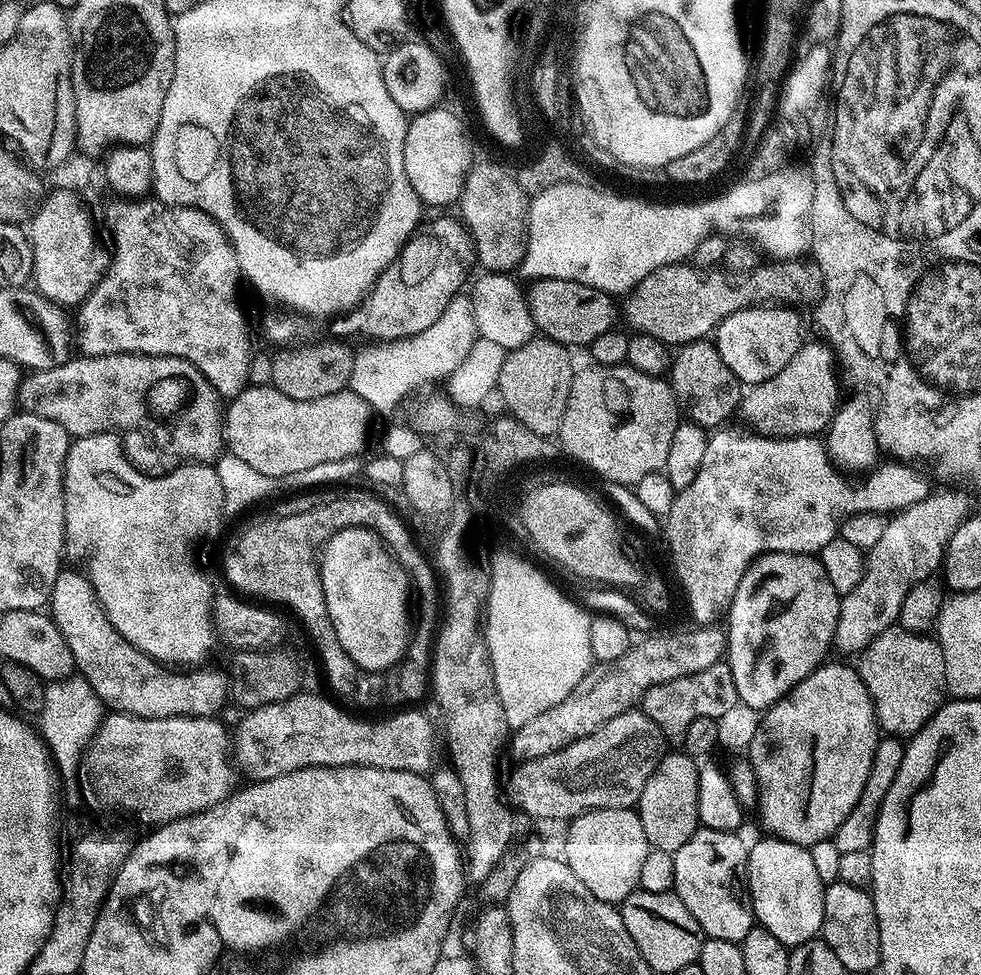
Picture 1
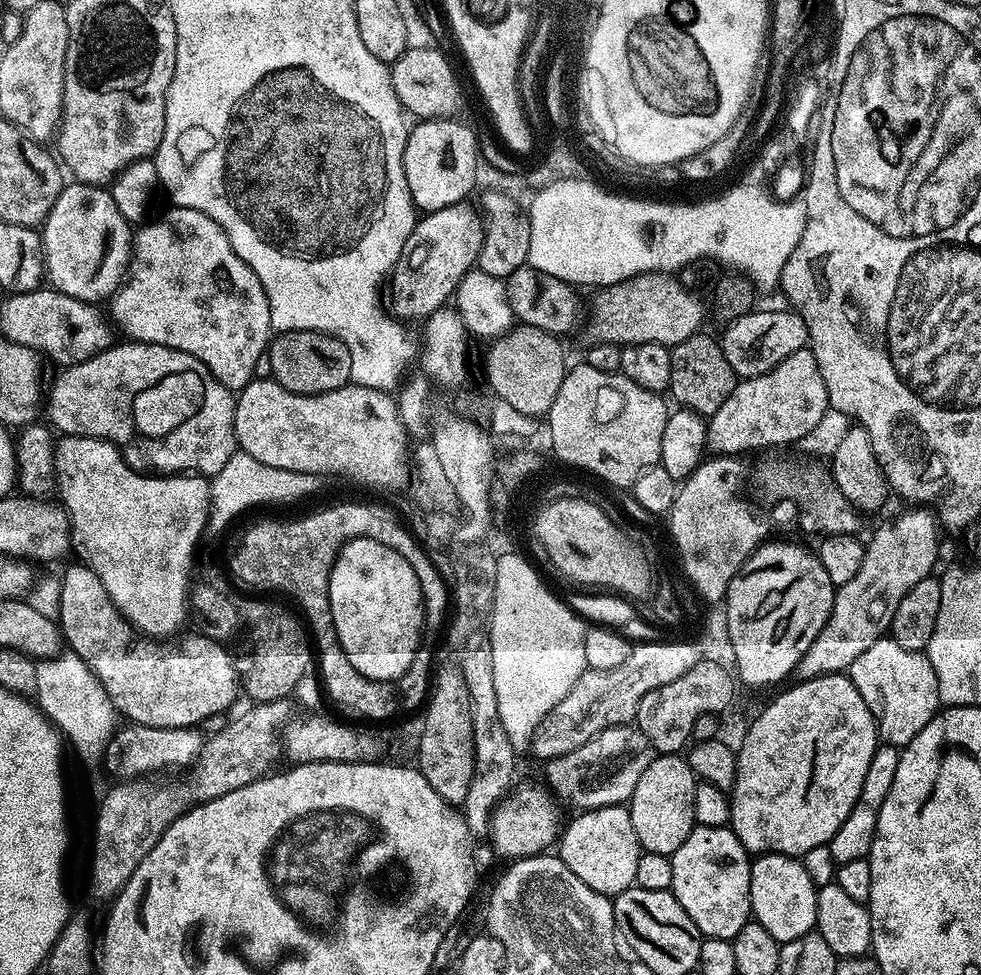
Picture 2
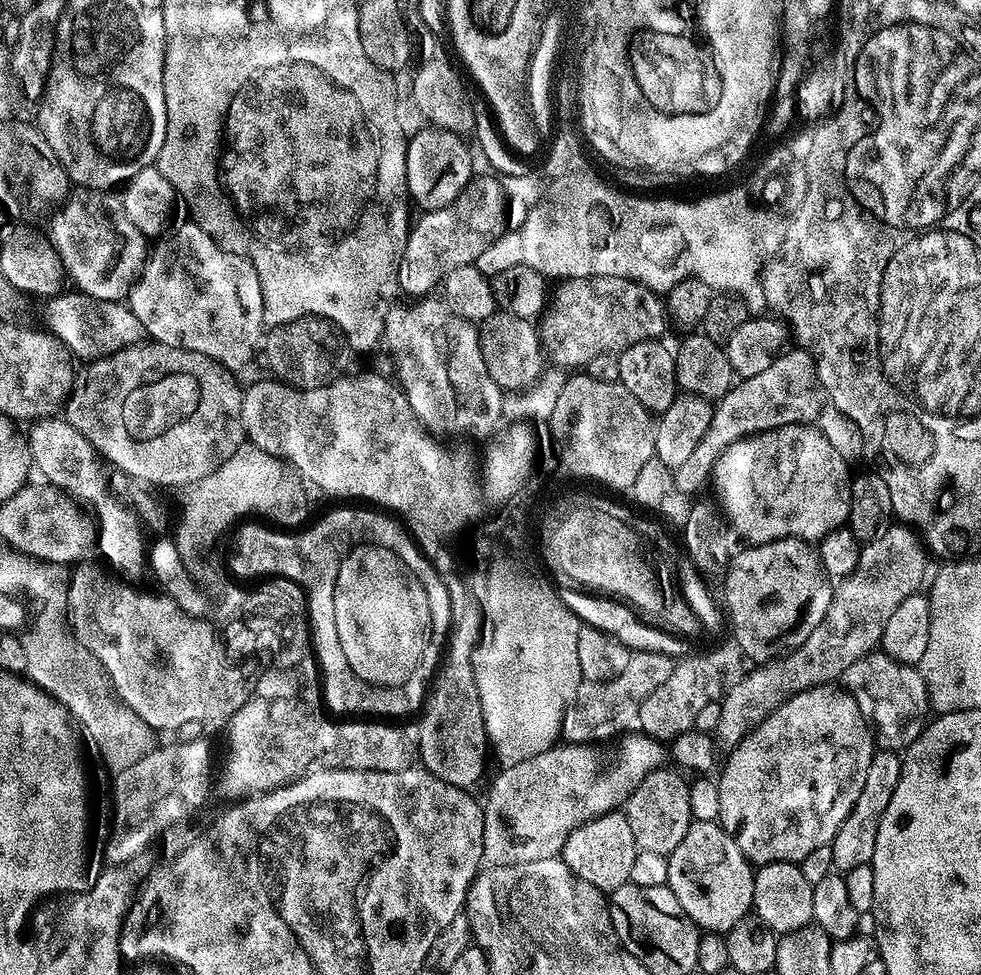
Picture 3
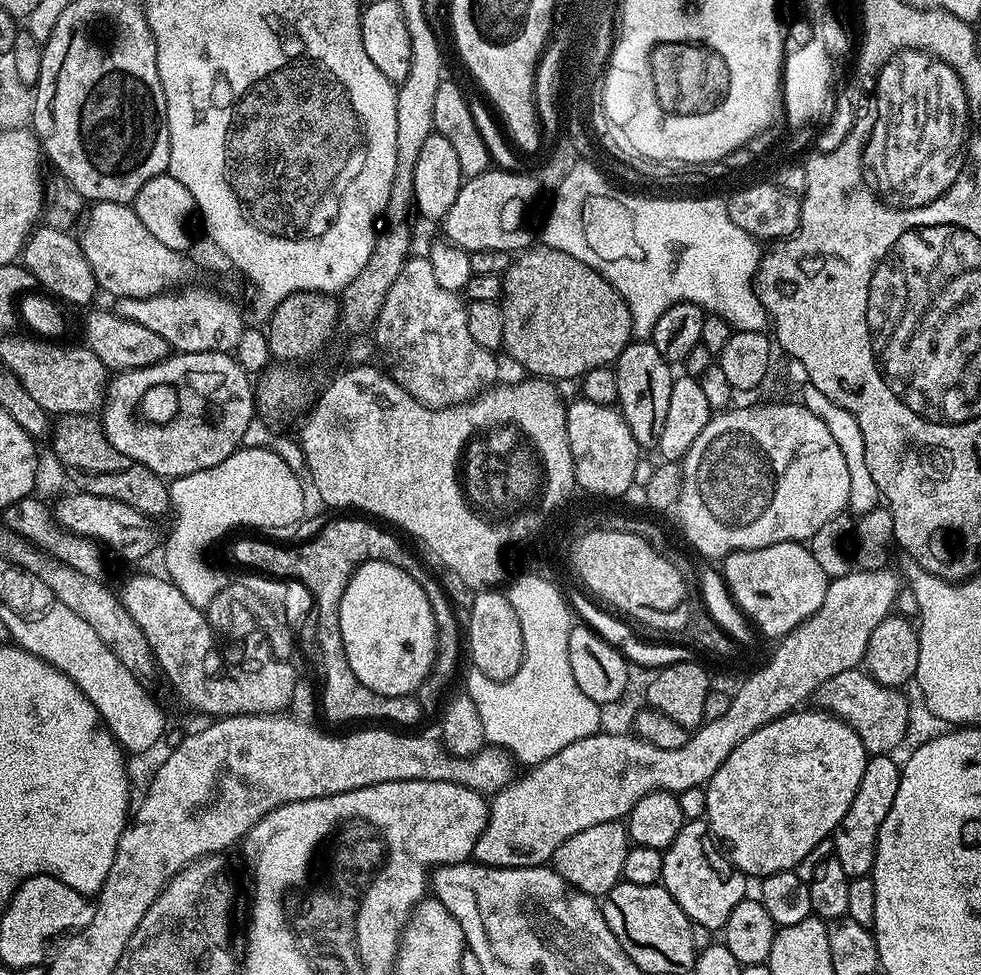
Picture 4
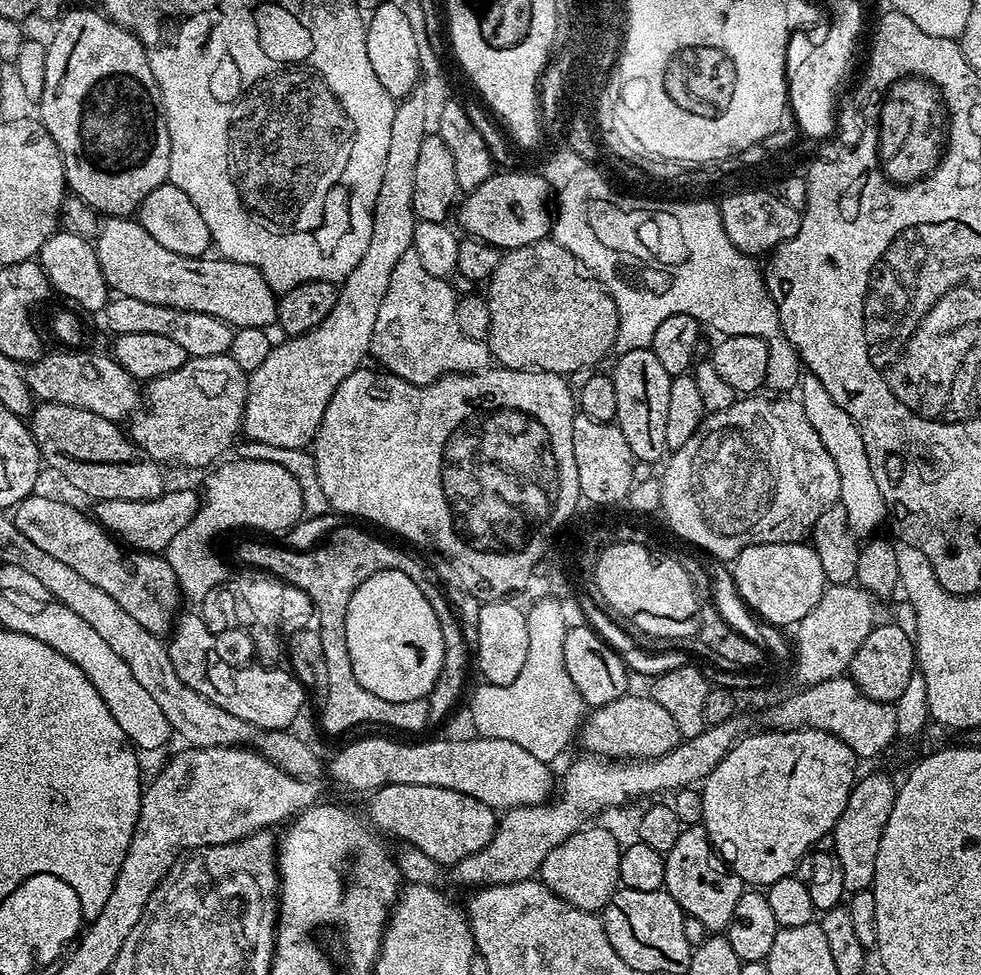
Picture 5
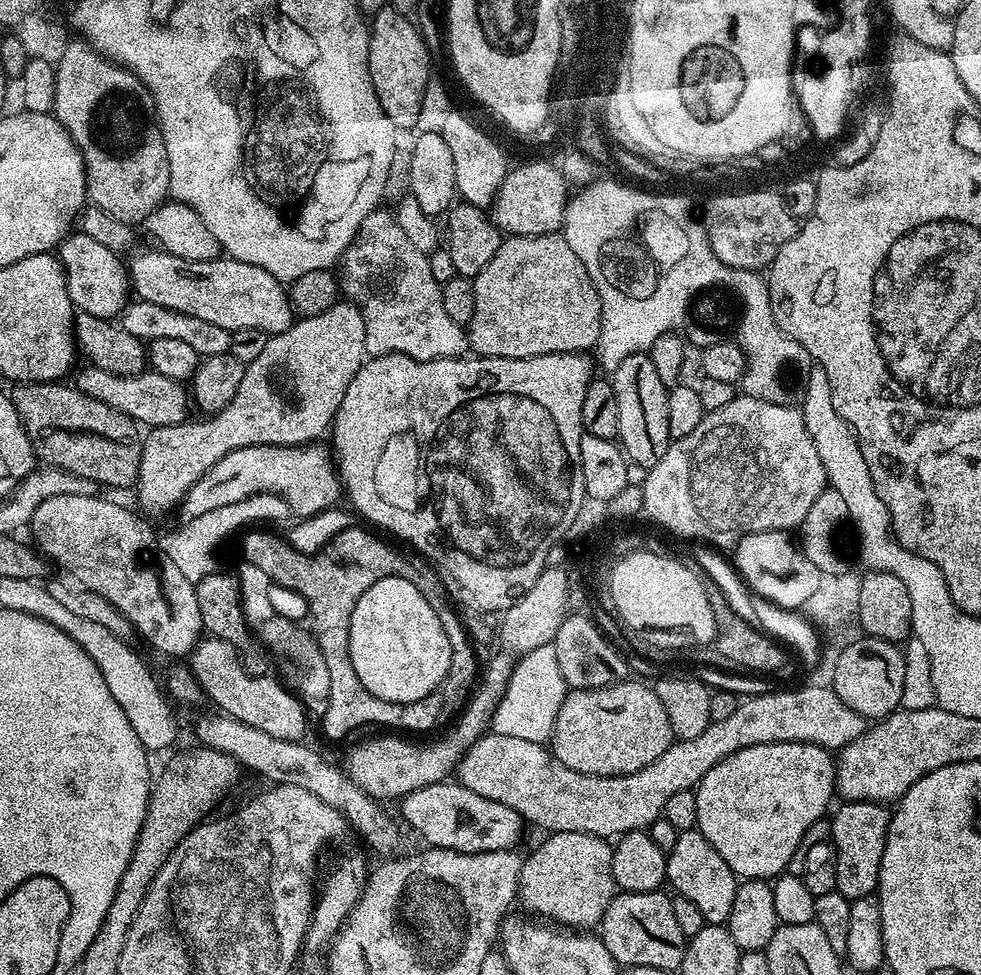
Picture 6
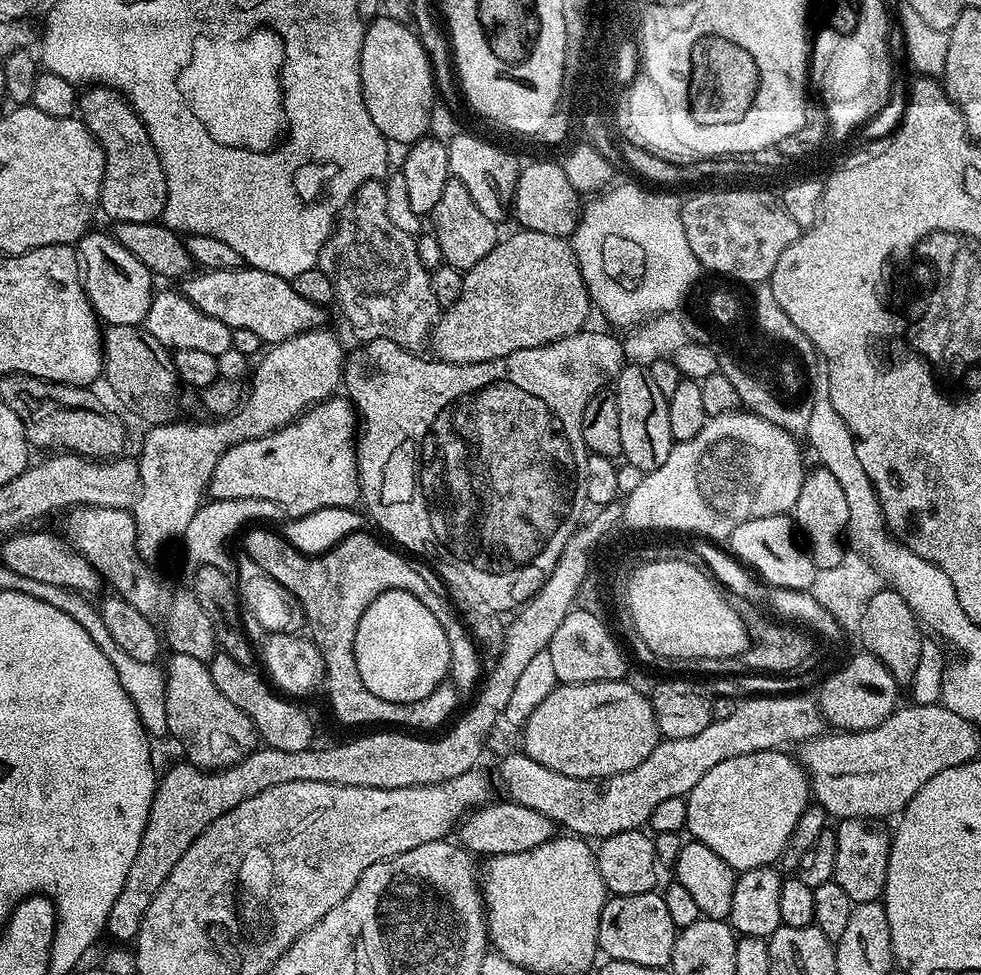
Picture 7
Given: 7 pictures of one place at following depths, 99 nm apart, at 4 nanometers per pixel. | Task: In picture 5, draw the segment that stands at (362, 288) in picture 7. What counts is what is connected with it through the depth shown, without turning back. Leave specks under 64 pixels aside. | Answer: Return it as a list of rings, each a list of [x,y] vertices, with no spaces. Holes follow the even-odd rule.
[[[409,250],[402,254],[390,274],[389,286],[374,322],[370,352],[373,357],[376,355],[380,363],[377,365],[411,384],[432,384],[453,372],[481,372],[489,367],[487,343],[466,338],[458,327],[457,299],[449,281],[428,273],[416,252]]]

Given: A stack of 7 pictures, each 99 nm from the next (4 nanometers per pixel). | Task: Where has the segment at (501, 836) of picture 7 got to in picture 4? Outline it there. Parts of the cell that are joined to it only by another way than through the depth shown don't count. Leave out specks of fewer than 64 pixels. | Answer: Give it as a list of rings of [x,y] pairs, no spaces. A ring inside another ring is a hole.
[[[399,780],[360,788],[360,816],[376,820],[388,836],[404,840],[404,848],[420,860],[463,864],[476,851],[476,843],[488,821],[489,801],[481,793],[454,782]]]

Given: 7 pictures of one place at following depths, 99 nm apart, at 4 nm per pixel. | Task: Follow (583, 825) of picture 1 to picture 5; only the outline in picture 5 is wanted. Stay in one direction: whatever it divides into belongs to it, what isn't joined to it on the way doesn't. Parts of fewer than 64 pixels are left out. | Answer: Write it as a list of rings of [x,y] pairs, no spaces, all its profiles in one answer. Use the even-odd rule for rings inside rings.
[[[585,826],[566,838],[566,842],[554,846],[554,850],[546,854],[546,862],[542,862],[538,876],[551,892],[558,894],[566,903],[587,912],[599,913],[608,905],[620,884],[622,844],[616,841],[614,833],[592,827]]]

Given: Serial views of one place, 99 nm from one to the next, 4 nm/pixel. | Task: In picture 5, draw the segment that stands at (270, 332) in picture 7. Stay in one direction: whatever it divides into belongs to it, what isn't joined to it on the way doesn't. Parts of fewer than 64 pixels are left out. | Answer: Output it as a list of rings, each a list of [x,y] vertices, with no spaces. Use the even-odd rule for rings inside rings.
[[[127,216],[107,217],[100,225],[94,247],[98,254],[98,266],[102,266],[102,274],[113,293],[167,308],[181,308],[191,312],[210,314],[232,325],[233,329],[258,327],[268,330],[277,323],[277,293],[272,291],[266,278],[254,266],[223,258],[208,260],[209,258],[198,256],[179,256],[174,254],[174,250],[166,250],[166,246],[154,242],[154,238],[150,238],[150,234],[146,234],[146,230],[140,225],[139,219]]]

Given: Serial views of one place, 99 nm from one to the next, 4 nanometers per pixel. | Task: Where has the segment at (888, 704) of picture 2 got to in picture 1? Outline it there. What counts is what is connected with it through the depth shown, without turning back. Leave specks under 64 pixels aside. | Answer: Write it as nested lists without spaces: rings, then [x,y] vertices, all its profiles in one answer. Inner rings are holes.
[[[903,630],[883,632],[859,653],[858,660],[858,671],[872,699],[877,725],[887,735],[897,738],[915,736],[945,703],[946,662],[939,639],[931,635]]]

